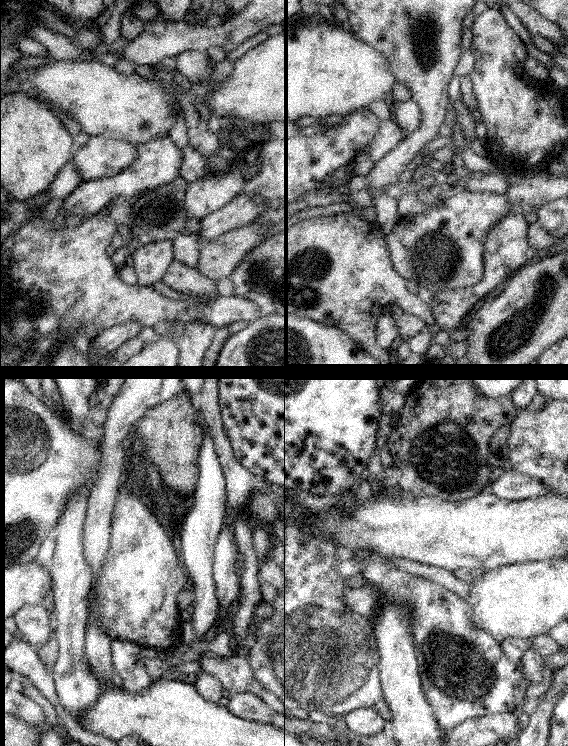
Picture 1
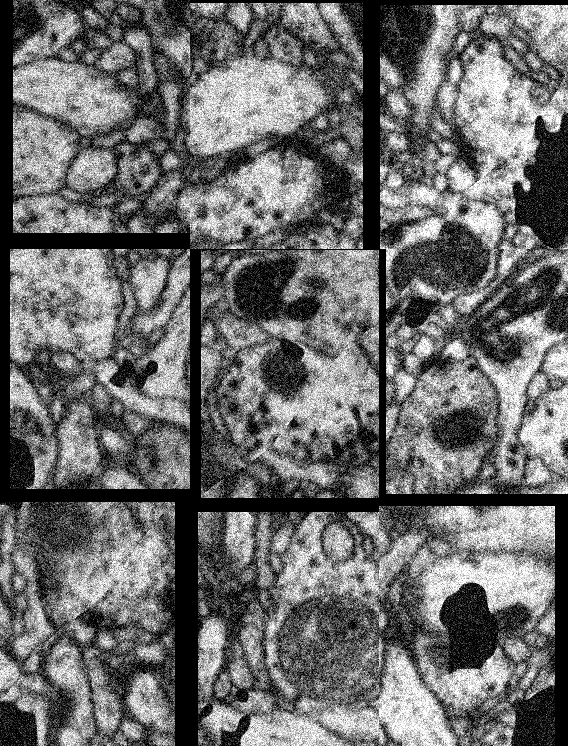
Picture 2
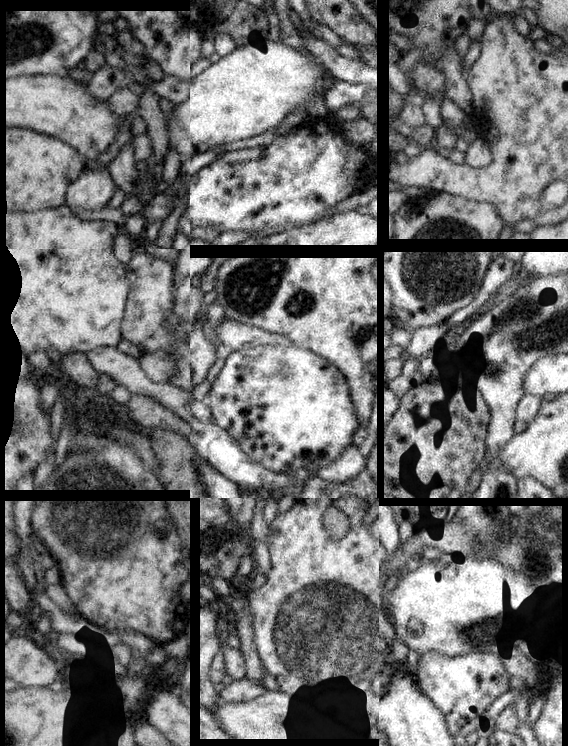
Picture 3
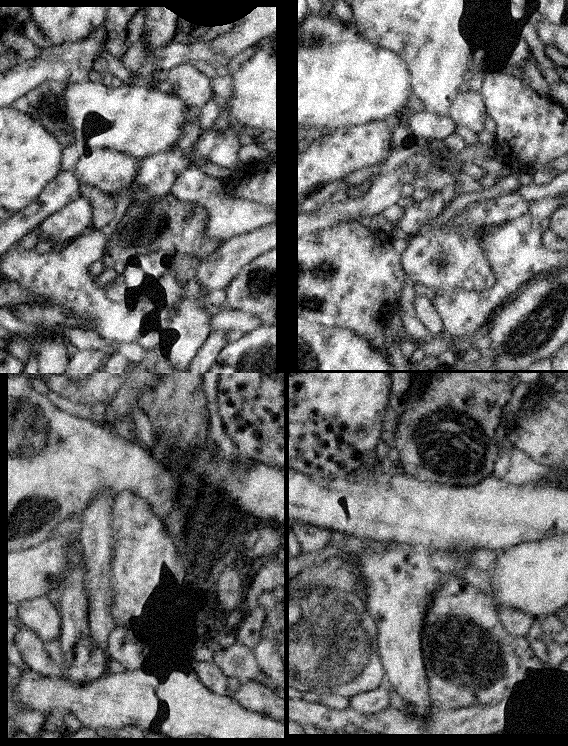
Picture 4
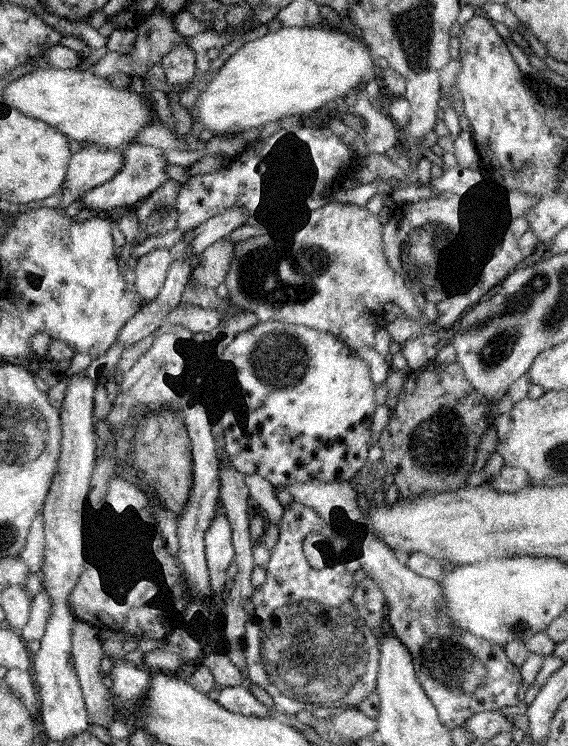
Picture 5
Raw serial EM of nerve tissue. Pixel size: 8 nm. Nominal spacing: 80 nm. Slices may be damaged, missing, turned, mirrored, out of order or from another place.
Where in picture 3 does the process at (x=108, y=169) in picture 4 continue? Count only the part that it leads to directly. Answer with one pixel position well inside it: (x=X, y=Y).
(x=92, y=191)

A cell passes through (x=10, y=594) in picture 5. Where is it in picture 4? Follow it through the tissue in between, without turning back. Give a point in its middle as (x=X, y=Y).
(x=41, y=615)

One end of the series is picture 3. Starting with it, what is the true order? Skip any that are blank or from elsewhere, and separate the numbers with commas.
3, 2, 5, 1, 4

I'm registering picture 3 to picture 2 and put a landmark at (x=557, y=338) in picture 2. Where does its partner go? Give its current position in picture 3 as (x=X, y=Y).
(x=547, y=354)

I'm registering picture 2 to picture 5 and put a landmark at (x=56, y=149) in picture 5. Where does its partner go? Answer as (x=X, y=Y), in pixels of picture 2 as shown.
(x=63, y=142)

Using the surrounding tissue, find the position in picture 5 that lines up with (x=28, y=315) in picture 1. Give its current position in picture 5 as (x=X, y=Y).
(x=35, y=320)

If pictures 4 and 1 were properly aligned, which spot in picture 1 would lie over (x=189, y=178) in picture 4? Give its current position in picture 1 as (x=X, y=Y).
(x=198, y=165)

